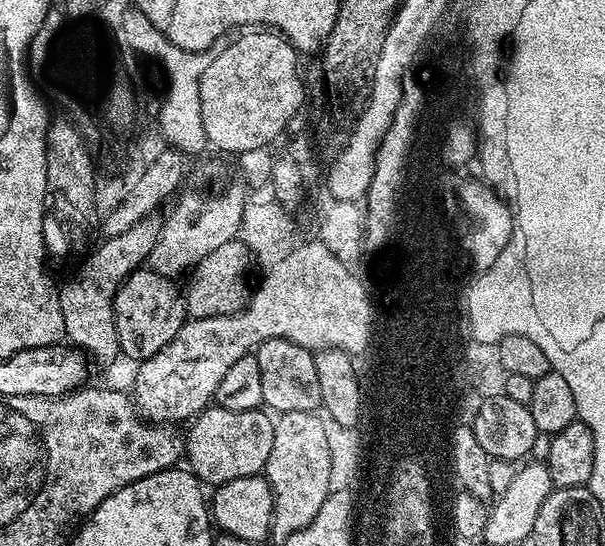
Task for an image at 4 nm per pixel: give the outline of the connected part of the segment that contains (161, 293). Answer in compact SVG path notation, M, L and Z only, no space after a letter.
M140 269L131 274L115 294L115 324L117 325L117 341L120 352L134 361L142 361L153 357L153 353L161 353L173 337L182 329L189 316L184 296L180 288L175 288L174 278L162 275L150 269Z

